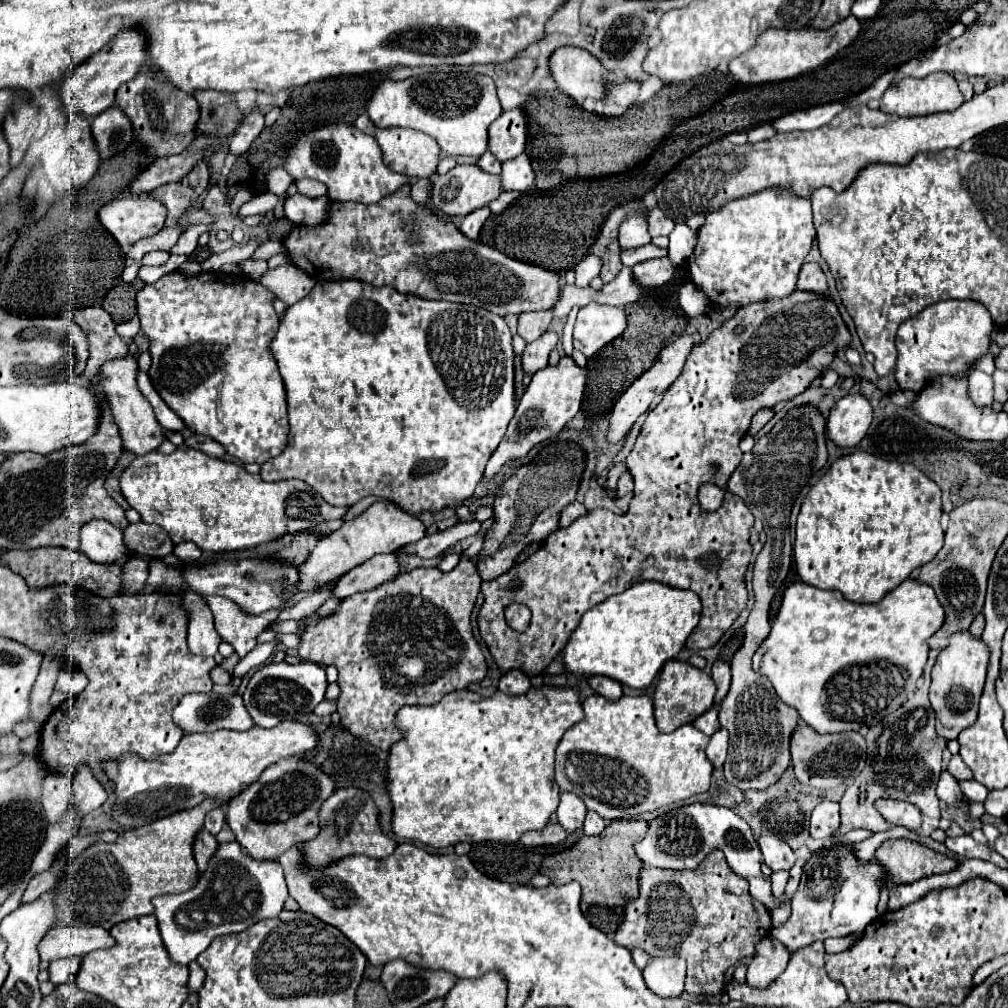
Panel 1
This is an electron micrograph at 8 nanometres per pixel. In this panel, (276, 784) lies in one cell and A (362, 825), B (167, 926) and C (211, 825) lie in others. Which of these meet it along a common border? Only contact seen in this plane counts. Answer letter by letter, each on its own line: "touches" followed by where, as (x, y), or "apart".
A: touches (319, 818)
B: touches (253, 856)
C: touches (224, 814)

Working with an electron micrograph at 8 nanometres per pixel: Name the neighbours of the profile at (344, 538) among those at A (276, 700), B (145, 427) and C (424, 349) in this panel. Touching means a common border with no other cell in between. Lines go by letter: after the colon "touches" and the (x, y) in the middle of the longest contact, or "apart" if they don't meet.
A: apart
B: apart
C: touches (402, 508)

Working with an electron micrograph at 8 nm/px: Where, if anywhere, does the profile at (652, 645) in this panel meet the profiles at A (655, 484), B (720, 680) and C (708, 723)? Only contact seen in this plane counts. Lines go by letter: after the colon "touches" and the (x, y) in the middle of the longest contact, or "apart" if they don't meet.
A: touches (628, 588)
B: apart
C: apart

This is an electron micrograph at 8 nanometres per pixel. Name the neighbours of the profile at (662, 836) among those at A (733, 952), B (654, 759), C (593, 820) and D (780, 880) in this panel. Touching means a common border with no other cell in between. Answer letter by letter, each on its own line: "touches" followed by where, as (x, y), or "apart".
A: touches (726, 862)
B: touches (672, 809)
C: apart
D: touches (772, 889)

